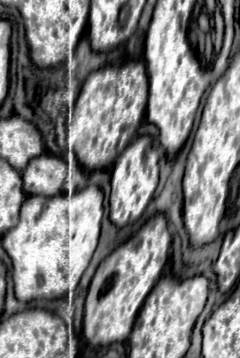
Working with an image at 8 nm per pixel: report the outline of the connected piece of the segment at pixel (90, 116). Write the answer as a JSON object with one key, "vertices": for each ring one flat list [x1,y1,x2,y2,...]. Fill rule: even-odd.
{"vertices":[[124,62,120,70,94,70,86,76,72,118,66,122,66,134,68,134,68,148,74,150,78,162,88,168,88,170,102,170,110,168,110,164,116,160,116,156,124,150,124,146,130,142,134,136,144,110,146,110,148,100,148,76,146,76,146,66,142,62]]}

